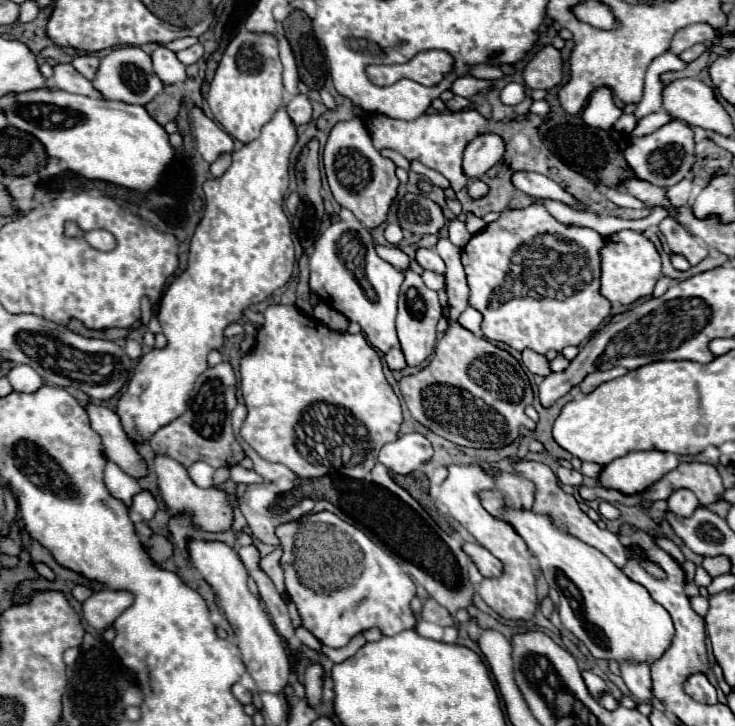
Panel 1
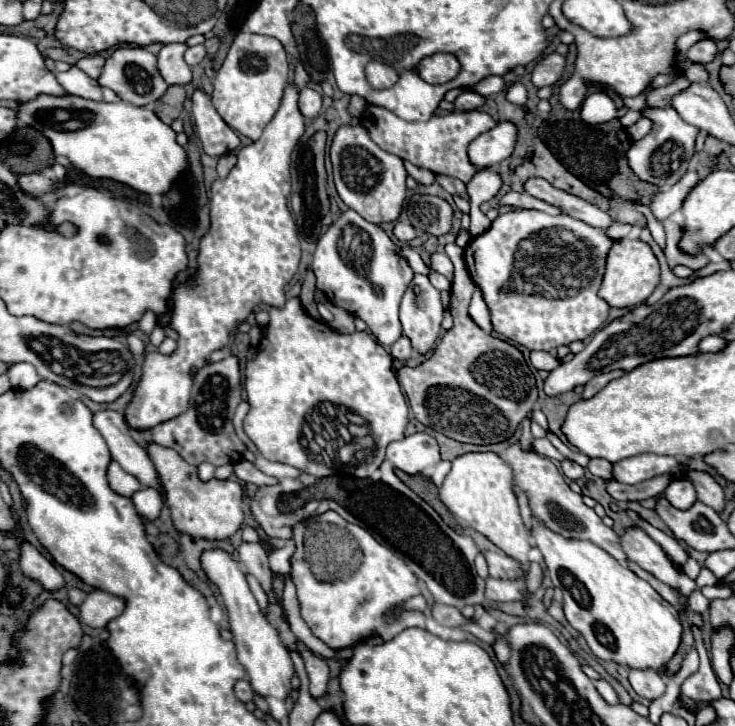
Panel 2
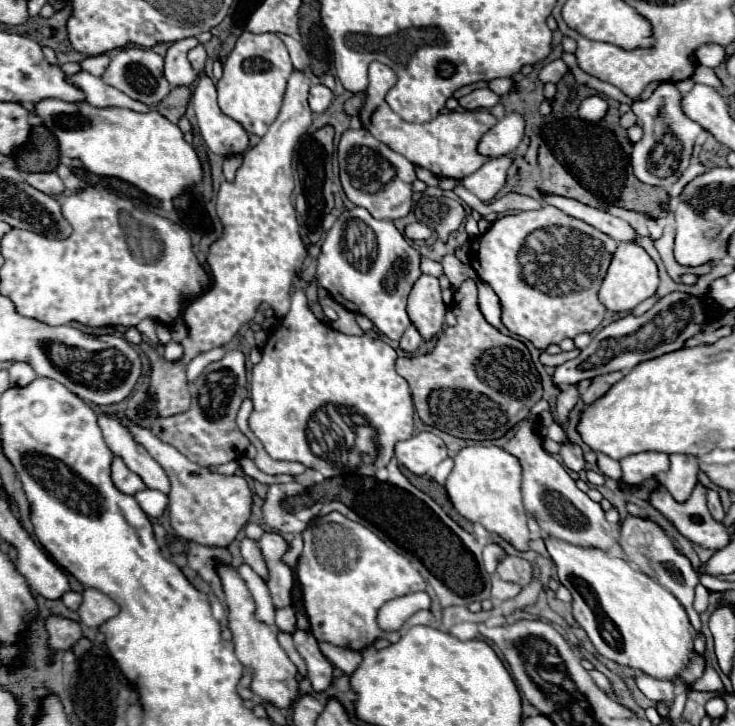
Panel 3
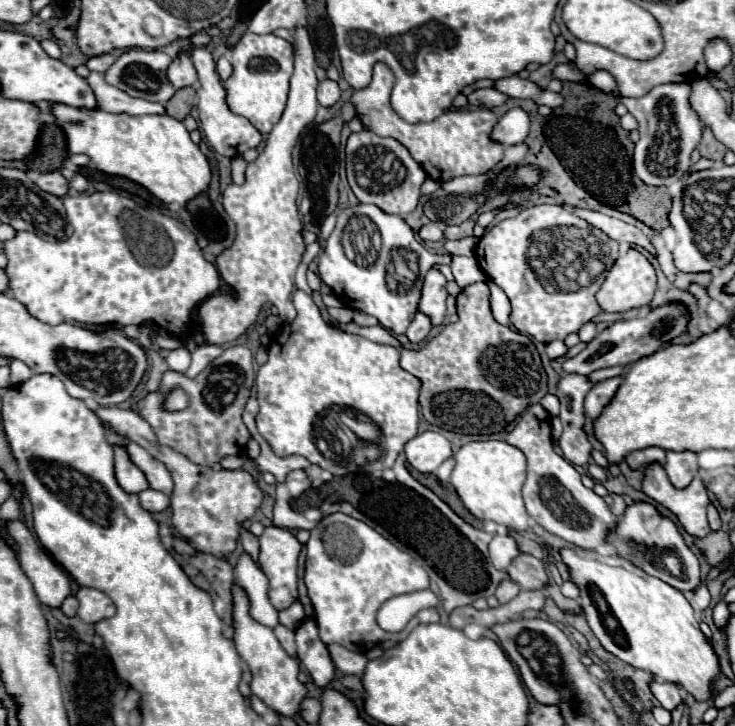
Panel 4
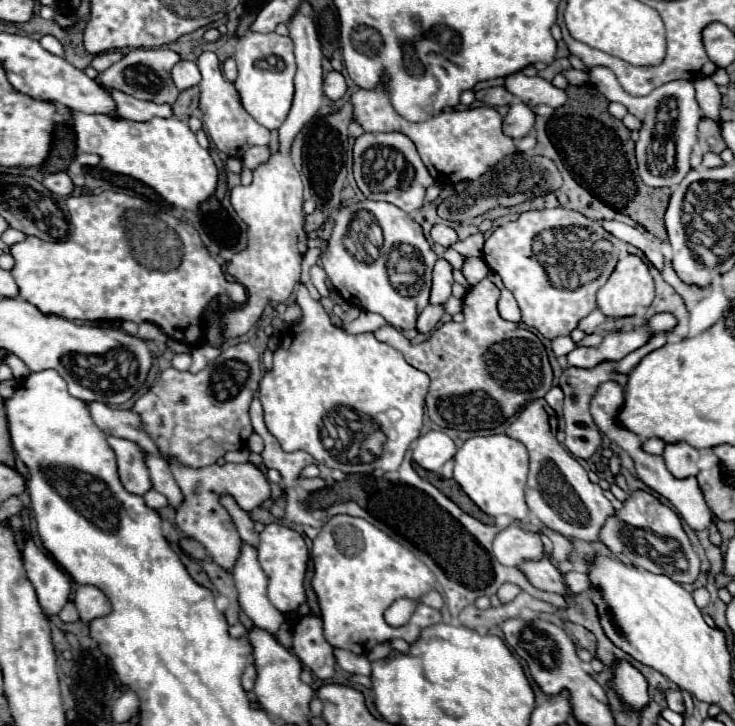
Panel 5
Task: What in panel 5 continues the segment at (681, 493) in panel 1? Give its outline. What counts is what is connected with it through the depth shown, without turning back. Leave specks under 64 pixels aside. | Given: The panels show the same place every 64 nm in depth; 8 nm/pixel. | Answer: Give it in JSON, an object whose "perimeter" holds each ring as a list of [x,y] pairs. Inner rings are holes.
{"perimeter":[[[668,444],[664,462],[674,478],[688,478],[698,474],[698,450],[688,444]]]}

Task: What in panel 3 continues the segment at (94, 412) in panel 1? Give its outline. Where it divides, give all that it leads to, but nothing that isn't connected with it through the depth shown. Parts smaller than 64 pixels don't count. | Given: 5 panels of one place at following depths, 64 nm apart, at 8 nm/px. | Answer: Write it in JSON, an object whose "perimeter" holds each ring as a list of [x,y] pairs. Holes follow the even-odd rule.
{"perimeter":[[[100,414],[98,426],[100,426],[104,440],[110,446],[112,454],[120,456],[124,460],[124,464],[134,474],[138,474],[148,488],[160,490],[164,494],[170,492],[170,482],[168,482],[168,476],[162,470],[162,466],[144,450],[144,446],[140,446],[132,438],[132,434],[128,434],[128,428],[122,422],[116,422],[116,418],[112,418],[108,414]]]}

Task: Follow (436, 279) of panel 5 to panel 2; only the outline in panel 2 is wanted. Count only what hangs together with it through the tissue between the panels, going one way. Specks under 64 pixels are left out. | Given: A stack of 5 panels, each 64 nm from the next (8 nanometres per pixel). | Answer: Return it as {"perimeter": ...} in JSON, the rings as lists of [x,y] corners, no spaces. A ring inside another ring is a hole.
{"perimeter":[[[414,274],[408,290],[400,304],[400,324],[402,336],[412,342],[412,350],[424,356],[440,336],[444,306],[440,302],[440,292],[430,284],[424,274]]]}

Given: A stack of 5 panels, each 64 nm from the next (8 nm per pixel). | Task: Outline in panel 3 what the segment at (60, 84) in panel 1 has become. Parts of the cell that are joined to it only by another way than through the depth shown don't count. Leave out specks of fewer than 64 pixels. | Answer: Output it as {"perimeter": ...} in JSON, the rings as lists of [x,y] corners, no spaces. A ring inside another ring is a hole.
{"perimeter":[[[80,70],[78,74],[70,74],[66,76],[68,82],[72,82],[72,86],[76,86],[78,90],[84,90],[84,98],[88,104],[92,106],[122,106],[122,108],[130,108],[130,110],[136,110],[136,112],[146,112],[148,106],[138,102],[138,100],[132,100],[128,98],[124,92],[104,84],[100,78]]]}

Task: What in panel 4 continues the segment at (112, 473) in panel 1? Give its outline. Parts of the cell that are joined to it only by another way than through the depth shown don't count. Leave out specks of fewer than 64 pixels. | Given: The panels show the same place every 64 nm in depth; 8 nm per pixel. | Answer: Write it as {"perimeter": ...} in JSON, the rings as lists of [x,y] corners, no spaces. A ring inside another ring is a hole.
{"perimeter":[[[114,448],[116,452],[116,460],[114,460],[114,476],[120,484],[122,490],[130,492],[130,494],[138,494],[142,490],[148,488],[148,480],[144,478],[144,474],[130,462],[128,454],[124,448]]]}

